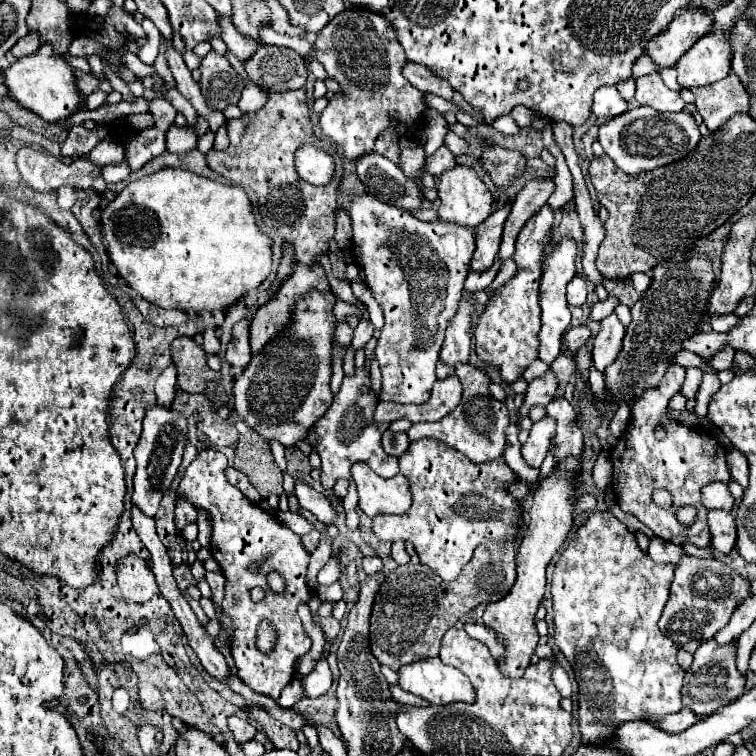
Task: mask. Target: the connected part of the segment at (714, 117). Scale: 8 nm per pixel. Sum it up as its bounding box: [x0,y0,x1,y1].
[692,73,750,133]

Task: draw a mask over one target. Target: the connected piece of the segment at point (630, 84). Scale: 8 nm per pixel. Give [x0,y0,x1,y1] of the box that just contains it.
[616,77,636,103]

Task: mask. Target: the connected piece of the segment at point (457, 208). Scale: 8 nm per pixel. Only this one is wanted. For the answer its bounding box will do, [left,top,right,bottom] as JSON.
[424,165,492,227]

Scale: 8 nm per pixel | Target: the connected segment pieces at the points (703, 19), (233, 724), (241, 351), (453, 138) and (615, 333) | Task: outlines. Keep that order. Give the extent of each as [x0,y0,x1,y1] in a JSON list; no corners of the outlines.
[[646,11,712,69],[228,717,256,743],[226,321,252,373],[444,131,470,157],[592,313,624,373]]

